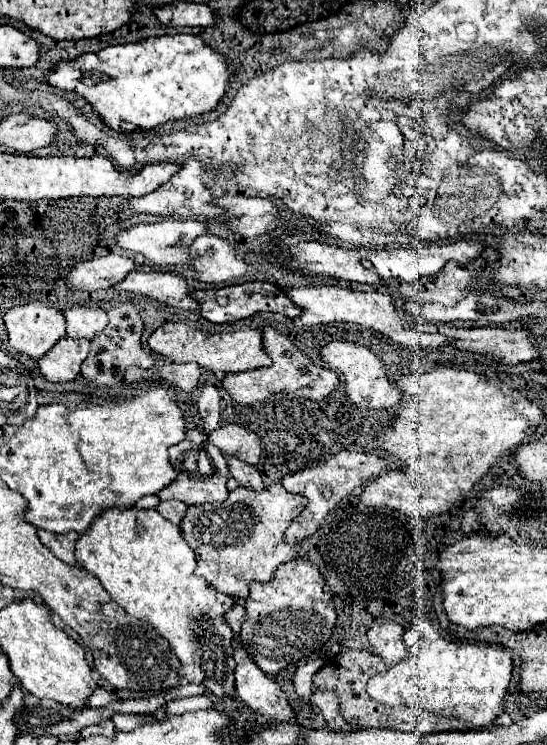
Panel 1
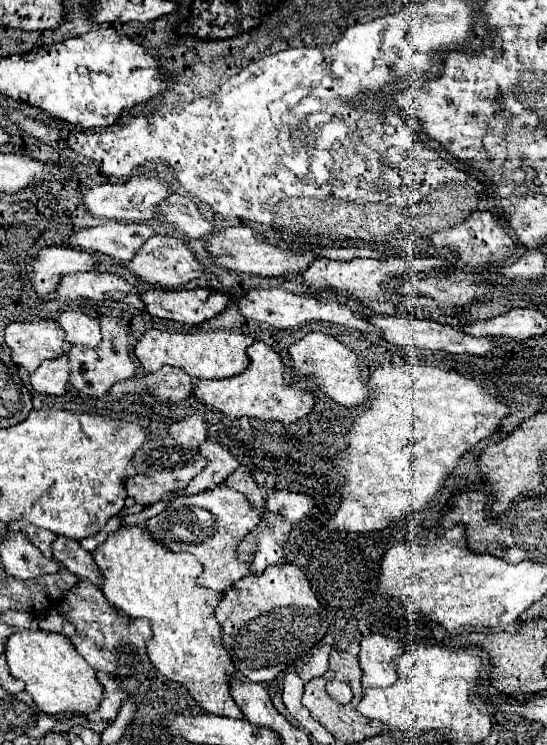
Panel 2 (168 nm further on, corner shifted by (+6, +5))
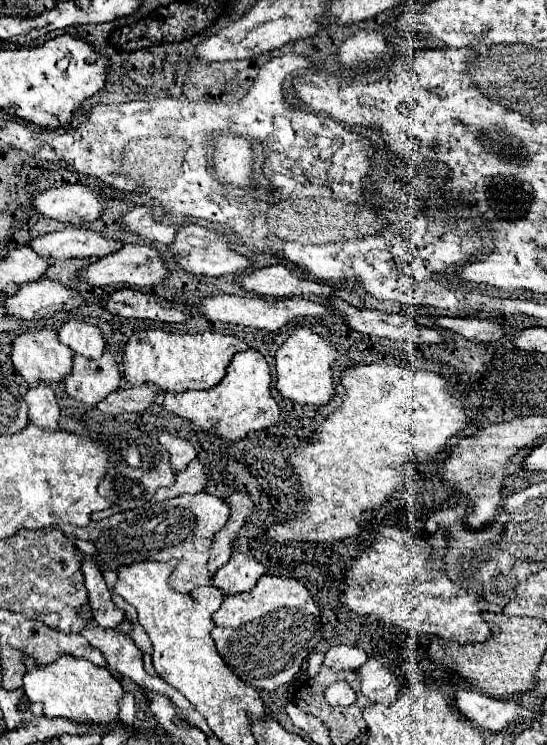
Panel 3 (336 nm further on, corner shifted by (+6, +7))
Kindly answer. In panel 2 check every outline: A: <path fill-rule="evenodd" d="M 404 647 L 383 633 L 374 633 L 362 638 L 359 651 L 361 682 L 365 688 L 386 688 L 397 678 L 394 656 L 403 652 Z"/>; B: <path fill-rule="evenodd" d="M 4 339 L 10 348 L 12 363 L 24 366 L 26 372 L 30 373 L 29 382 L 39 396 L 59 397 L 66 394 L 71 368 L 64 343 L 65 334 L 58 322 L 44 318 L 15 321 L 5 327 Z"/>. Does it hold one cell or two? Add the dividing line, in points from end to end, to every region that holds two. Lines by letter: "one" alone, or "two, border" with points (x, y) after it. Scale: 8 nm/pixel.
A: one
B: two, border (66, 349), (56, 357), (44, 360), (30, 373)

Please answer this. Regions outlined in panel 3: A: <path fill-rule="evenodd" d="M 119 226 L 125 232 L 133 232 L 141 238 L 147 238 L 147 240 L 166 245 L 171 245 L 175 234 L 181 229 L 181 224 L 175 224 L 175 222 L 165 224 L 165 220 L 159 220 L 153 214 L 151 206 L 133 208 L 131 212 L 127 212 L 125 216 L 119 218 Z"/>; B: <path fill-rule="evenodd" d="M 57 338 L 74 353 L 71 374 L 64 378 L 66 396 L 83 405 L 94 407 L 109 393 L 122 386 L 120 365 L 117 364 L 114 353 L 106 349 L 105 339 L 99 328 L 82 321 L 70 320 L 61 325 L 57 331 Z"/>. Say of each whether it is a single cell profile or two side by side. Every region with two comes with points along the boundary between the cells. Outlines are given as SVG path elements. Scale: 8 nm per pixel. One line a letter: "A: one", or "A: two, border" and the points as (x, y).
A: one
B: two, border (106, 349), (97, 358), (92, 359), (78, 354), (74, 355)

